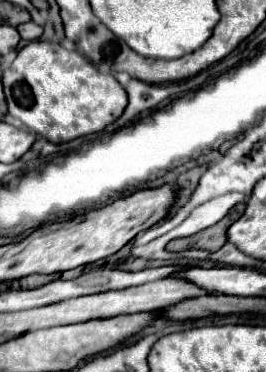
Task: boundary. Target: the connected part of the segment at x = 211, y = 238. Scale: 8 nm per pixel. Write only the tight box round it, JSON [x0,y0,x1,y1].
[167,203,245,251]

